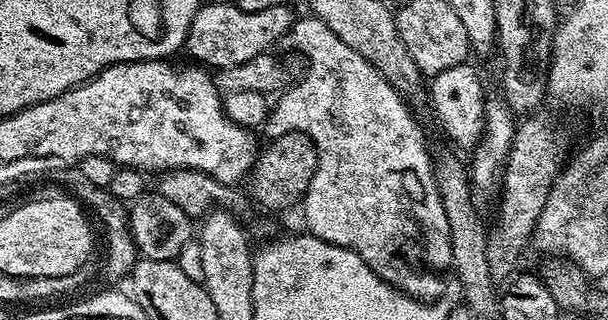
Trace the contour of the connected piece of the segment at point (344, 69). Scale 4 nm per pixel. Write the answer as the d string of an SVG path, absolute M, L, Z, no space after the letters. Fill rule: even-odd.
M314 16L306 17L301 19L300 22L298 19L292 25L289 38L295 41L295 46L301 53L307 54L307 72L297 86L292 85L286 92L278 95L277 101L279 103L276 106L274 103L269 114L270 121L272 123L275 121L276 131L302 132L308 134L312 142L315 143L317 168L313 172L313 180L309 184L307 194L303 197L301 203L303 218L307 221L306 229L315 237L325 240L329 244L357 252L357 256L361 256L361 260L365 260L367 267L394 290L408 294L411 298L418 298L421 302L432 303L442 299L444 297L443 289L447 286L447 274L449 278L449 271L453 266L451 233L449 232L449 220L445 218L445 208L439 195L439 186L435 182L433 162L431 166L431 158L427 155L427 146L423 143L423 130L411 119L411 114L407 111L406 104L403 103L406 102L404 95L398 94L385 80L385 76L381 76L381 72L377 72L377 68L373 68L373 64L369 64L369 60L365 60L365 56L361 56L361 52L353 52L353 48L349 48L349 44L342 42L321 19Z

